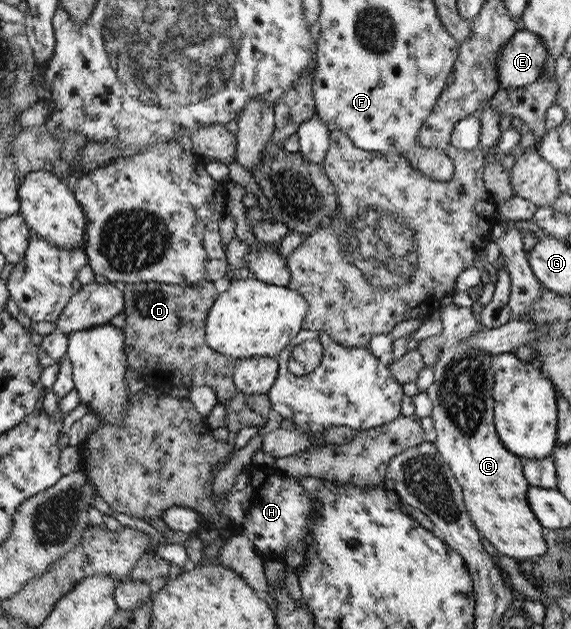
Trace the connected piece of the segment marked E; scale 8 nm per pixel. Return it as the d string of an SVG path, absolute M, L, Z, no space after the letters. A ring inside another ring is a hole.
M520 29L504 45L497 61L501 89L518 89L533 84L550 57L550 51L539 35Z

